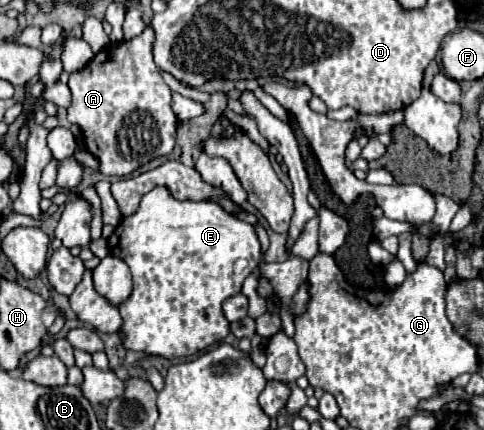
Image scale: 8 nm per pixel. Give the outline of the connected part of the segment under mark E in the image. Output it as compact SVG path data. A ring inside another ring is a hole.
M165 186L147 192L139 210L125 216L107 242L113 256L121 258L133 274L133 292L119 304L119 314L123 318L123 348L167 360L193 356L229 334L229 322L223 316L221 306L227 298L241 292L243 280L263 262L261 244L251 224L227 214L215 202L177 200Z

